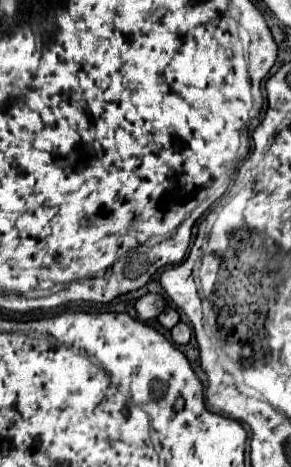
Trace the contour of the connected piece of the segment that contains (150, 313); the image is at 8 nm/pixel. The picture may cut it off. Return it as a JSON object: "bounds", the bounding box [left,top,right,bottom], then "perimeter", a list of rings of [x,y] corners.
{"bounds":[136,293,166,321],"perimeter":[[[148,293],[148,295],[144,295],[144,297],[140,297],[140,299],[136,301],[136,313],[138,313],[138,317],[140,317],[142,321],[156,319],[156,317],[162,313],[164,307],[166,307],[166,301],[164,301],[164,297],[158,295],[158,293]]]}

